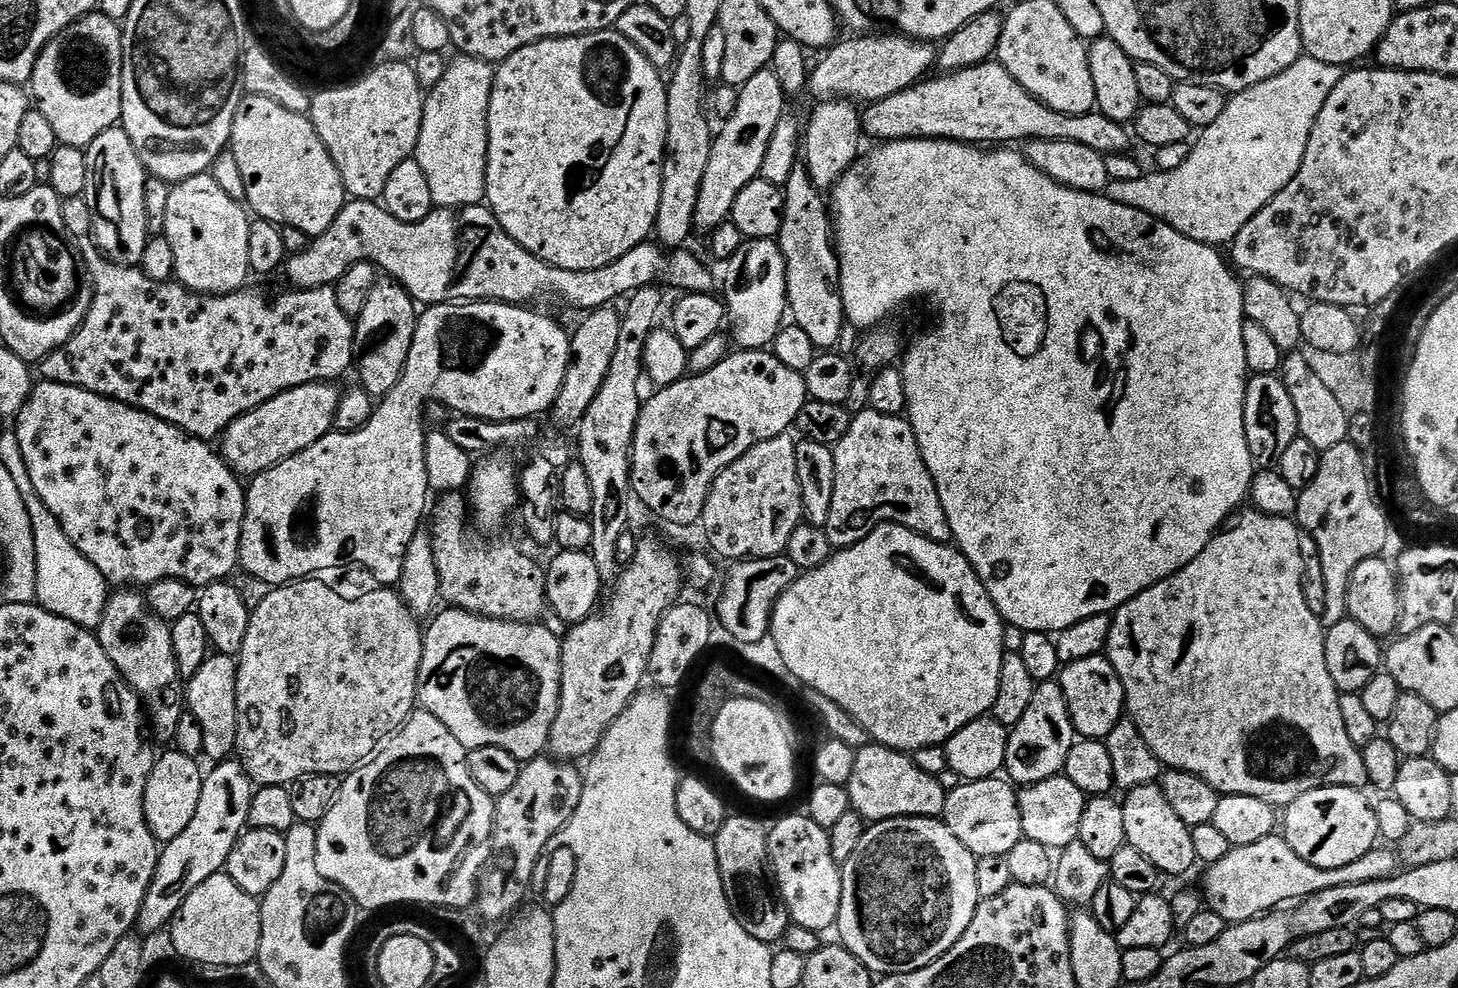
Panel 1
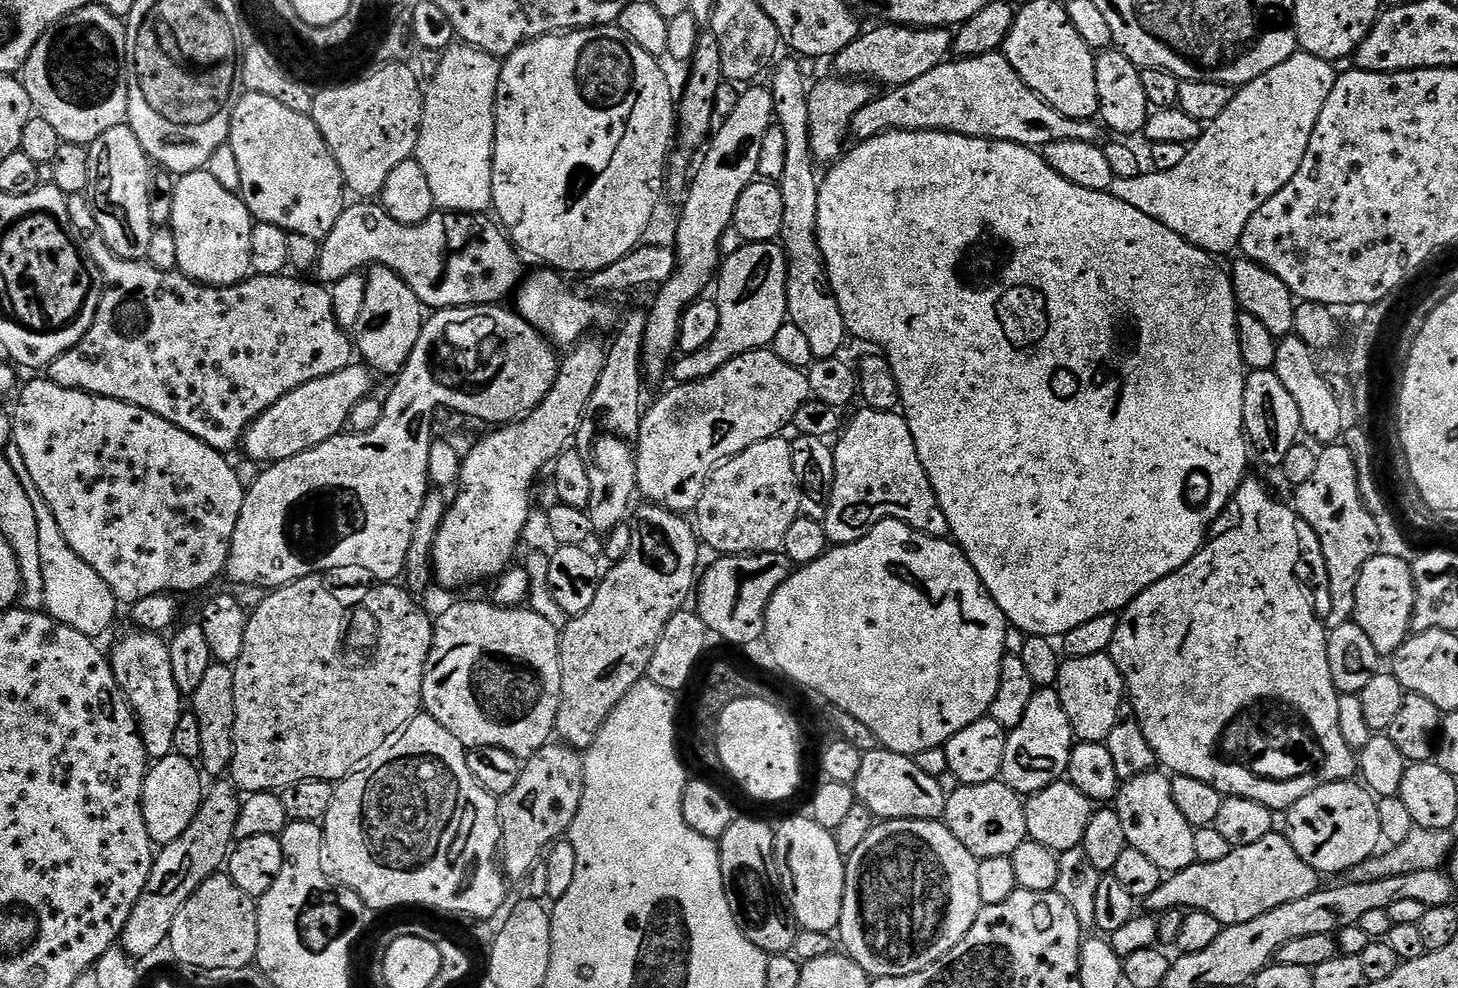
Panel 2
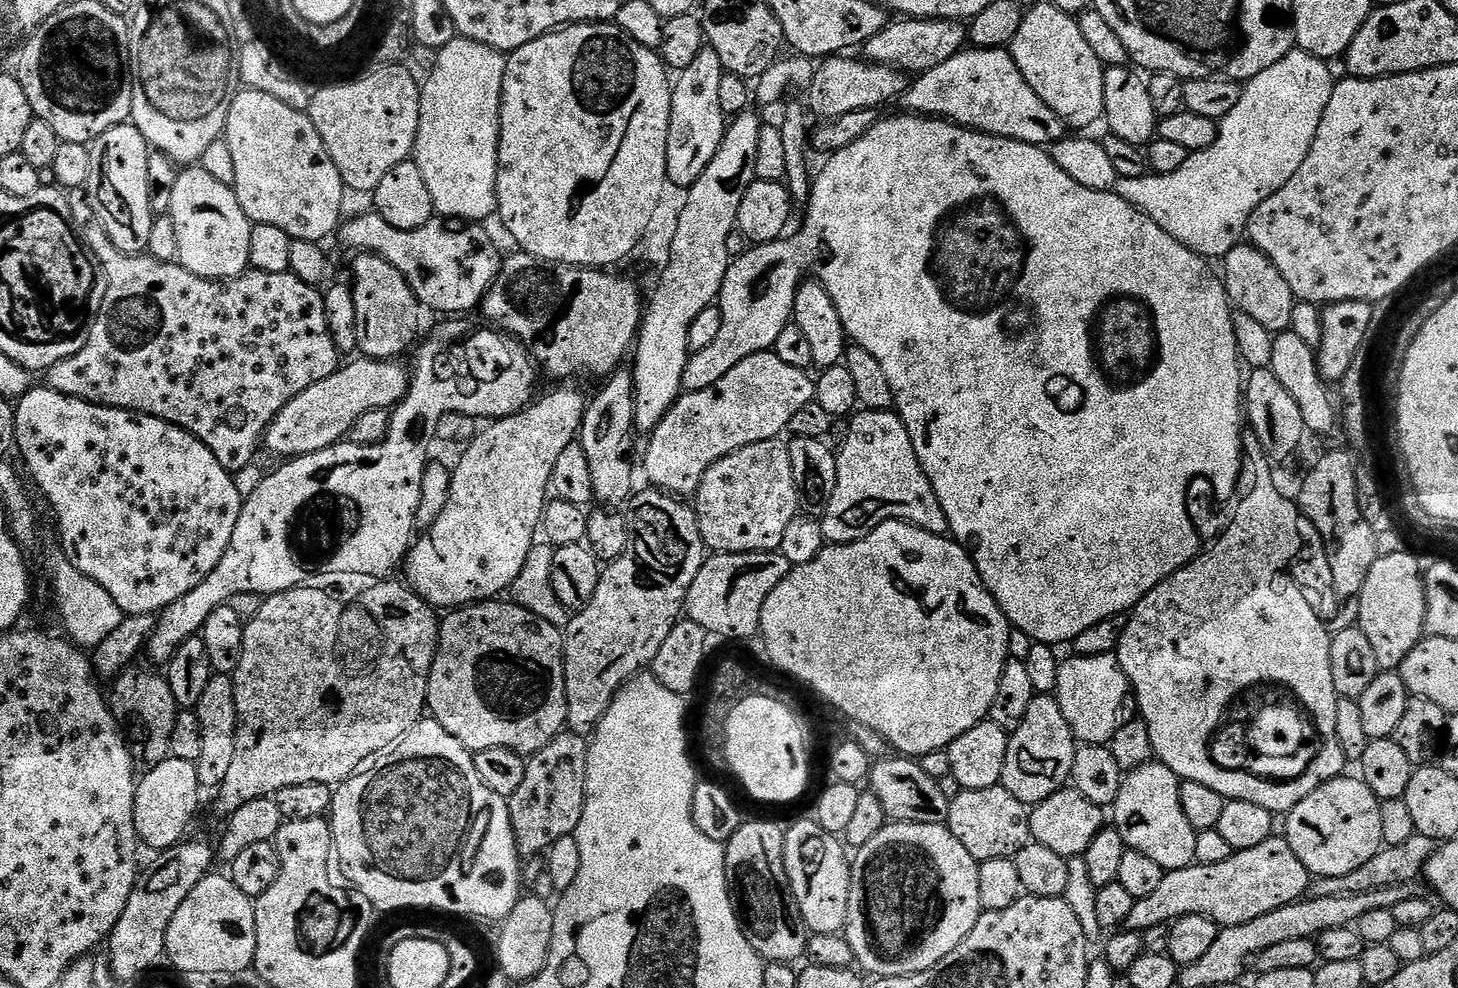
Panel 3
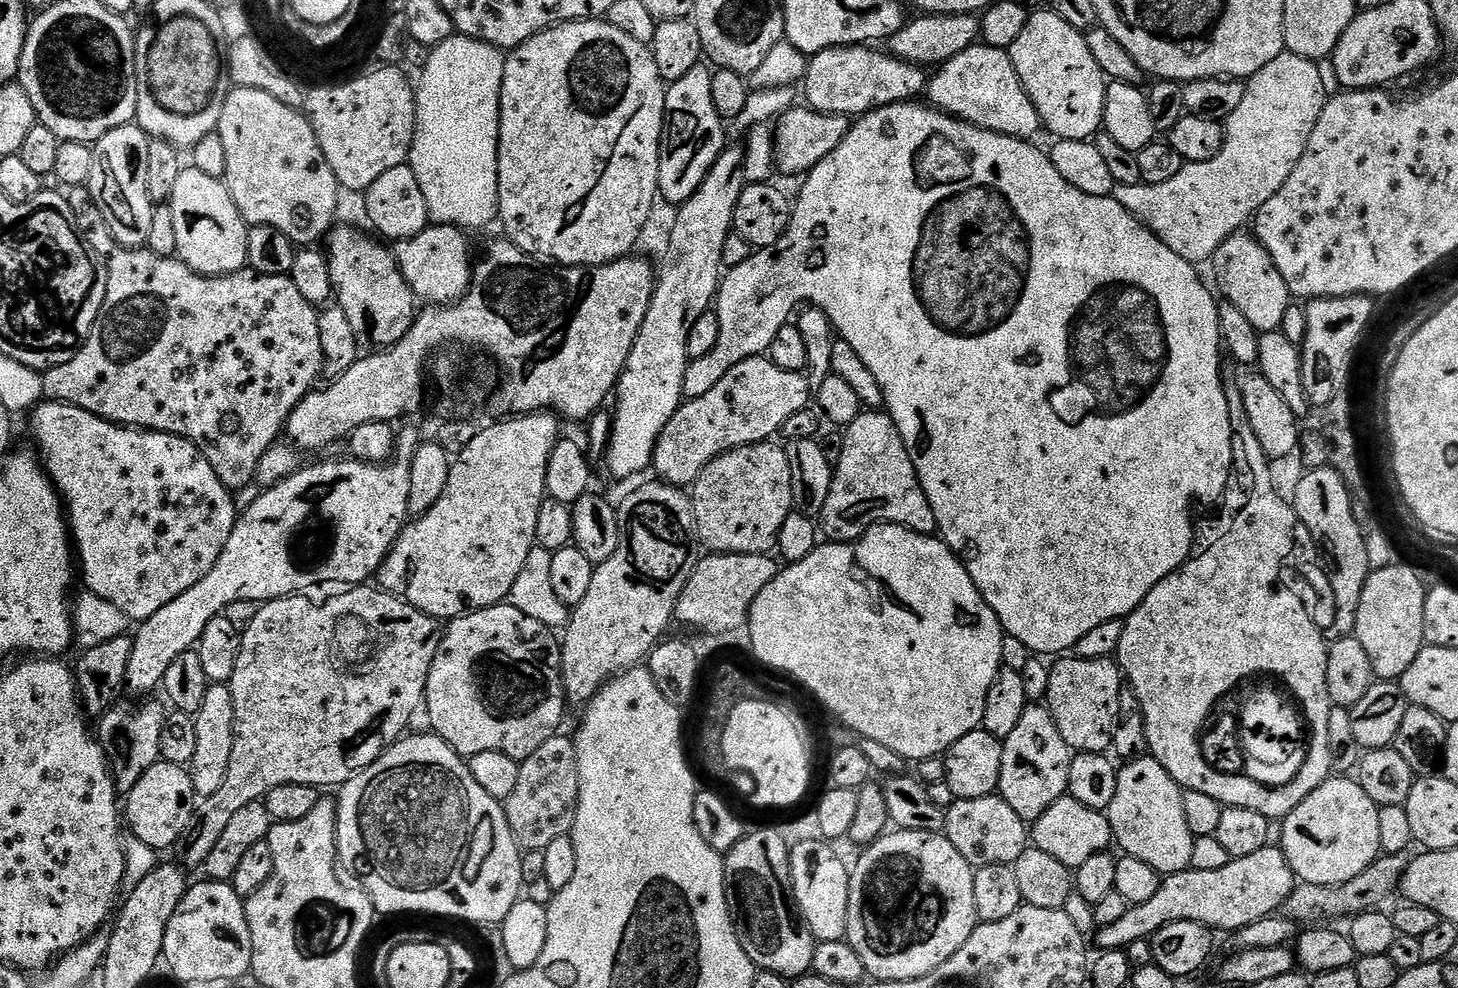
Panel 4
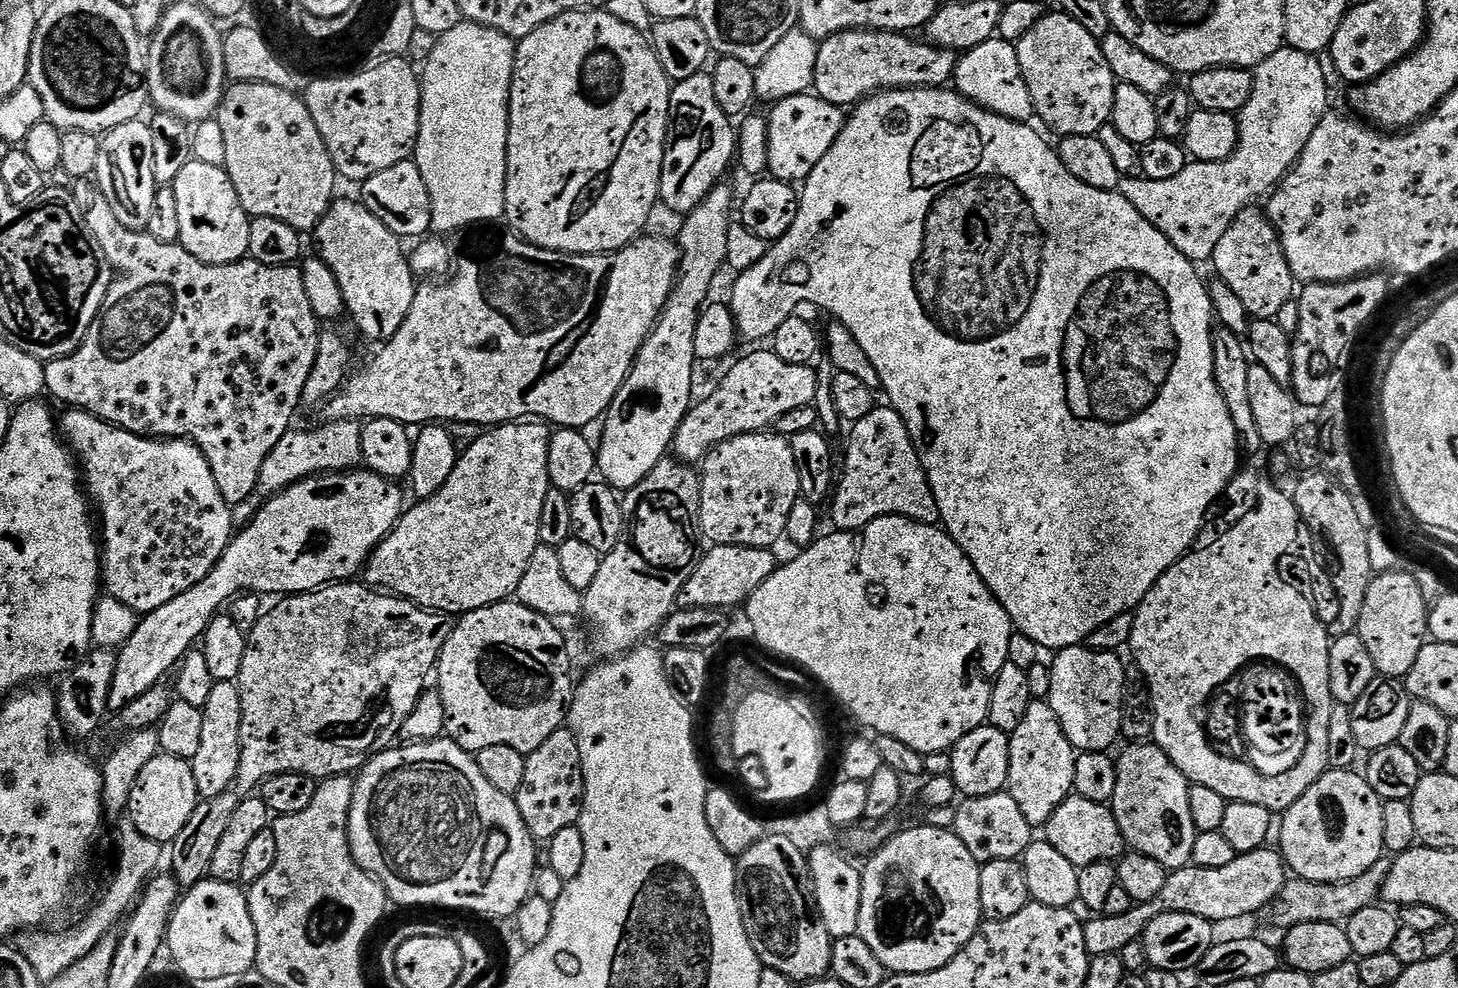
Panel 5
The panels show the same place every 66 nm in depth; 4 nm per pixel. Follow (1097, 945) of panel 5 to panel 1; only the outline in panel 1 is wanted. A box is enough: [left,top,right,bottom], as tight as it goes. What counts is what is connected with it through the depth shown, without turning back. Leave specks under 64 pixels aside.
[1202,834,1397,925]

